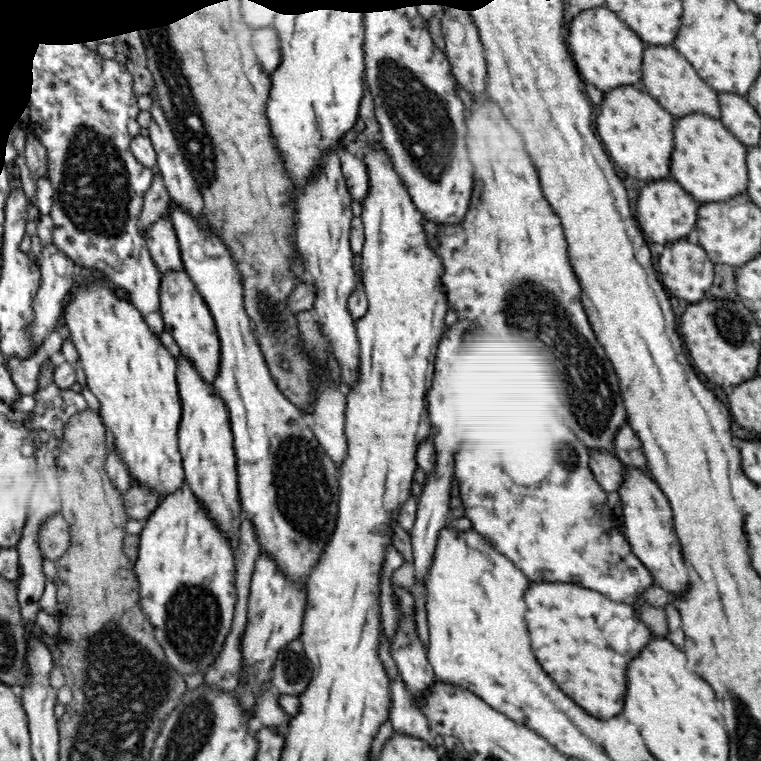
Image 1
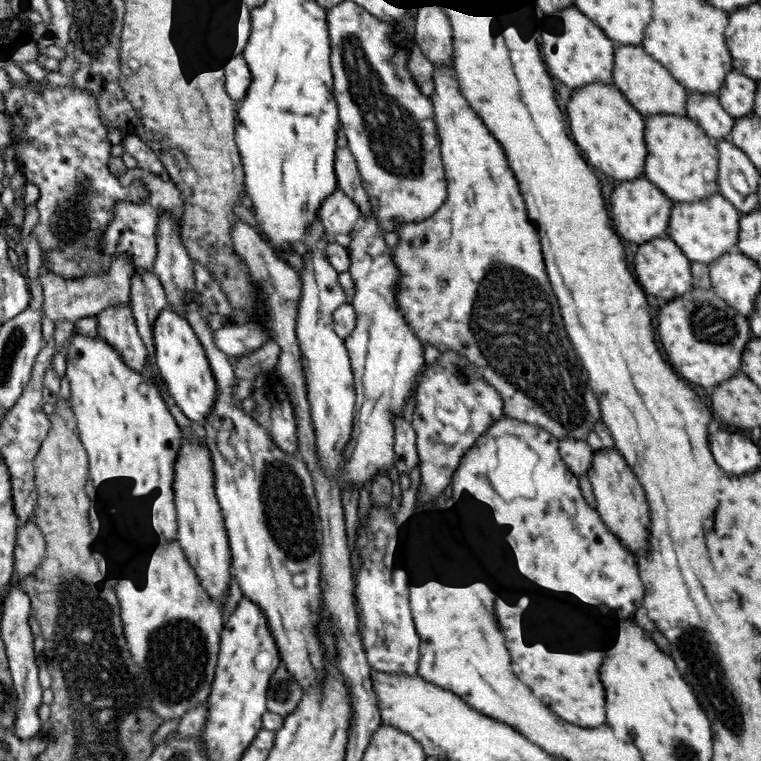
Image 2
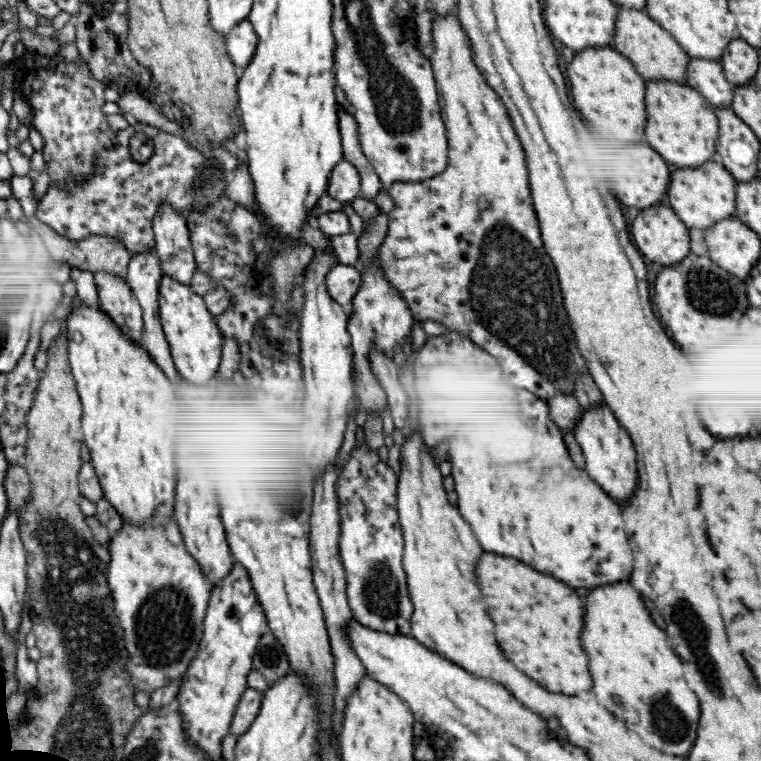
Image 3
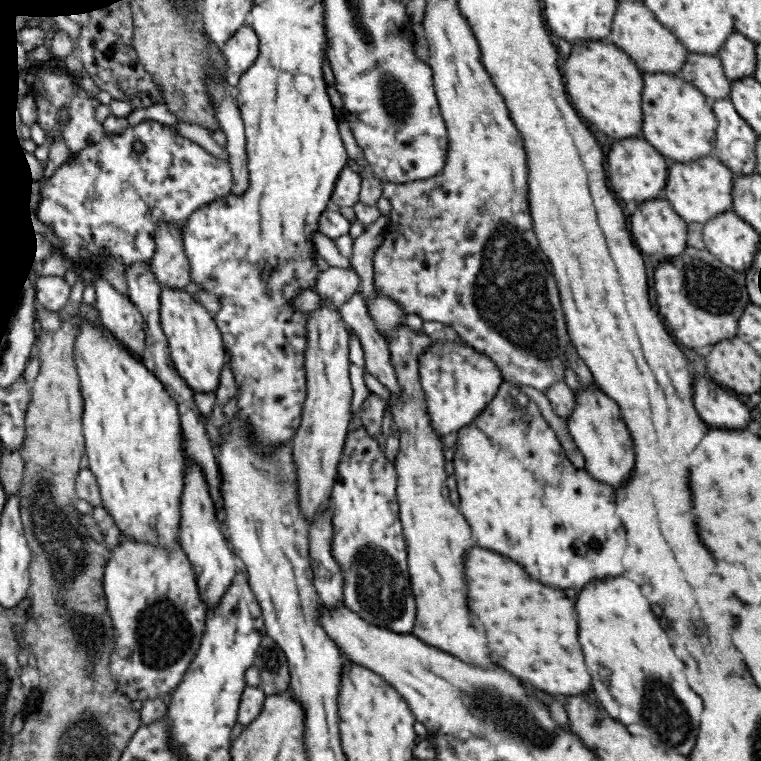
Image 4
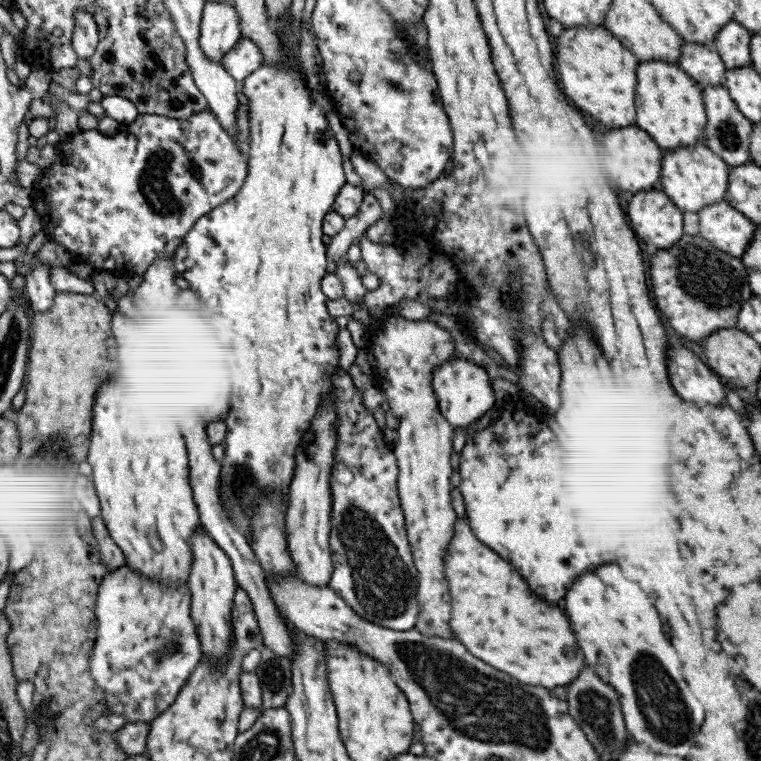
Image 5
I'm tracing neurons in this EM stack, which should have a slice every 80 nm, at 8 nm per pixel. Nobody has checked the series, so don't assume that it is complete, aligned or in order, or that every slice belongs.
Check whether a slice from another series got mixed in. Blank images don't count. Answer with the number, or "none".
none

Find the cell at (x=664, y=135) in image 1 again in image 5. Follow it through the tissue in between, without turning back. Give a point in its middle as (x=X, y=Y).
(x=596, y=73)

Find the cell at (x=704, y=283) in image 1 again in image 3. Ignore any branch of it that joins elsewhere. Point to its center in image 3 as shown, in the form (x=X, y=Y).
(x=658, y=234)

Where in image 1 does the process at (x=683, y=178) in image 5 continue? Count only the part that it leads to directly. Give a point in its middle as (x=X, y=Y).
(x=731, y=232)

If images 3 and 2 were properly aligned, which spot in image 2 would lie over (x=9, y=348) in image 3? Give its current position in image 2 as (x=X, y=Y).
(x=12, y=395)

